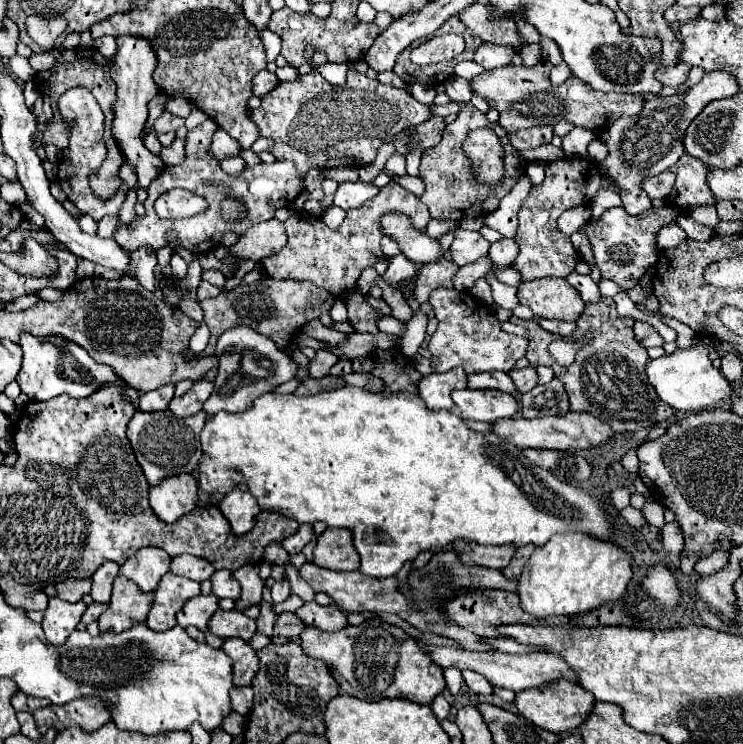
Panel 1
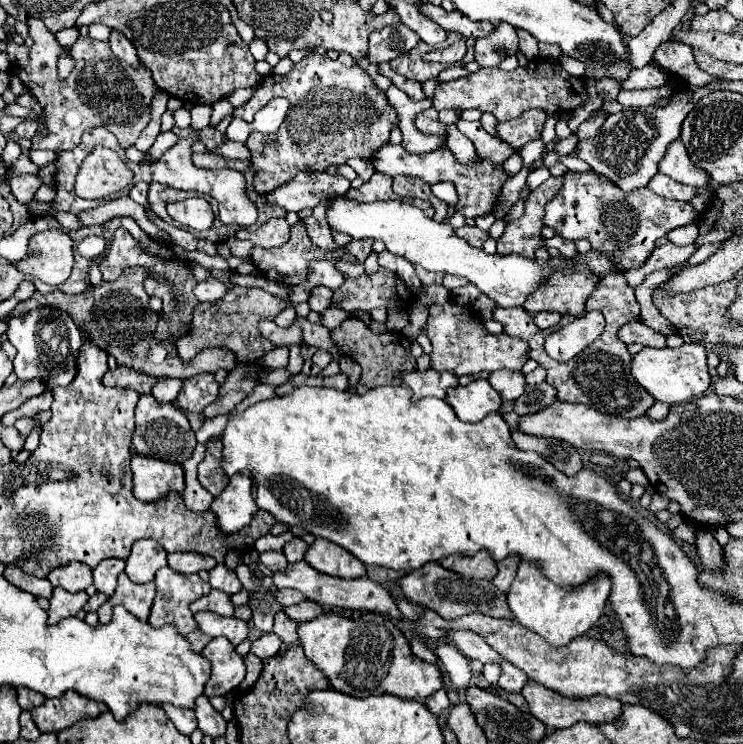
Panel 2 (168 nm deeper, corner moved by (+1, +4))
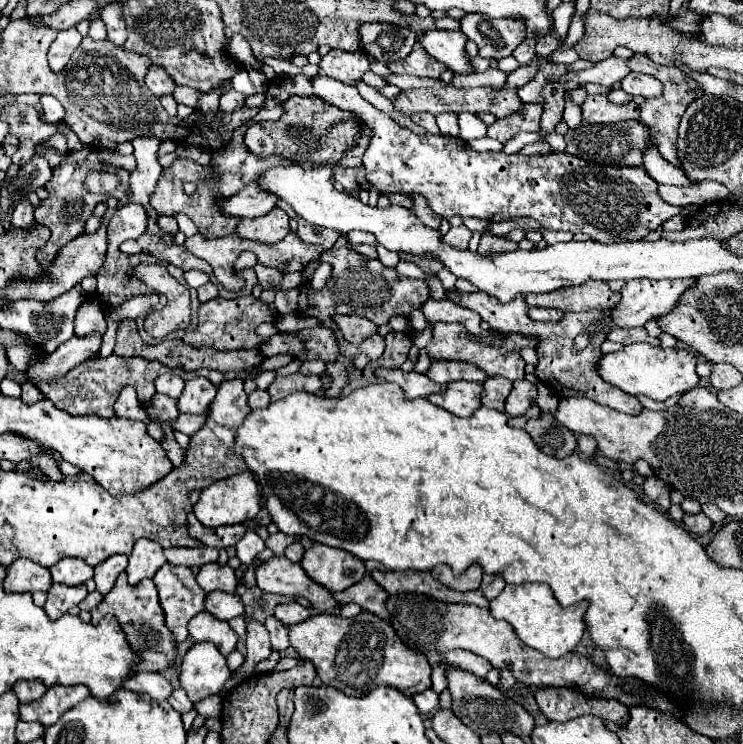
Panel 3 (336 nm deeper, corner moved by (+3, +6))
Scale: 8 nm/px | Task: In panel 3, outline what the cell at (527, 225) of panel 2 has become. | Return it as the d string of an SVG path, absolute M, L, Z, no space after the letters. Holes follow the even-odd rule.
M489 229L483 231L481 235L481 243L479 243L479 253L501 253L501 251L513 251L517 249L517 243L503 237L503 235L495 235Z

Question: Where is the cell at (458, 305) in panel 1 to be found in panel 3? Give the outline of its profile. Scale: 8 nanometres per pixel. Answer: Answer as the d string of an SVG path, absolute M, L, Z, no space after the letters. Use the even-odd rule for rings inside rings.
M435 323L433 325L433 337L429 345L425 347L431 361L465 361L473 363L475 367L483 369L487 375L503 375L509 381L517 381L523 377L525 361L519 355L519 351L503 351L495 345L485 345L481 341L475 341L473 335L461 325L461 323Z

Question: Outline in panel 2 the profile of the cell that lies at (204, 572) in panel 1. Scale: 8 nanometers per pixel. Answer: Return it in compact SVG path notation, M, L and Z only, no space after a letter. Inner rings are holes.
M171 553L167 555L167 561L169 561L169 567L175 569L177 573L199 573L201 569L209 571L217 565L217 561L213 557L207 557L207 555L201 555L201 553Z

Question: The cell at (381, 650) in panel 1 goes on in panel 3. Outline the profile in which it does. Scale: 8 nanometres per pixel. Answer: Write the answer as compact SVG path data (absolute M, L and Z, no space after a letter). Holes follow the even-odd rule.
M361 611L353 619L341 615L319 613L289 627L291 647L303 659L311 659L319 679L343 691L349 697L363 697L373 687L387 685L413 697L431 687L431 665L423 653L409 649L389 621L375 613Z

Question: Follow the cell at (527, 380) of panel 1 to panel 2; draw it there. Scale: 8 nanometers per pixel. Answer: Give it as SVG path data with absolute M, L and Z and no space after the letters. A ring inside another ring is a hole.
M495 371L489 375L489 383L495 391L499 391L503 401L515 401L525 387L525 377L521 371Z

